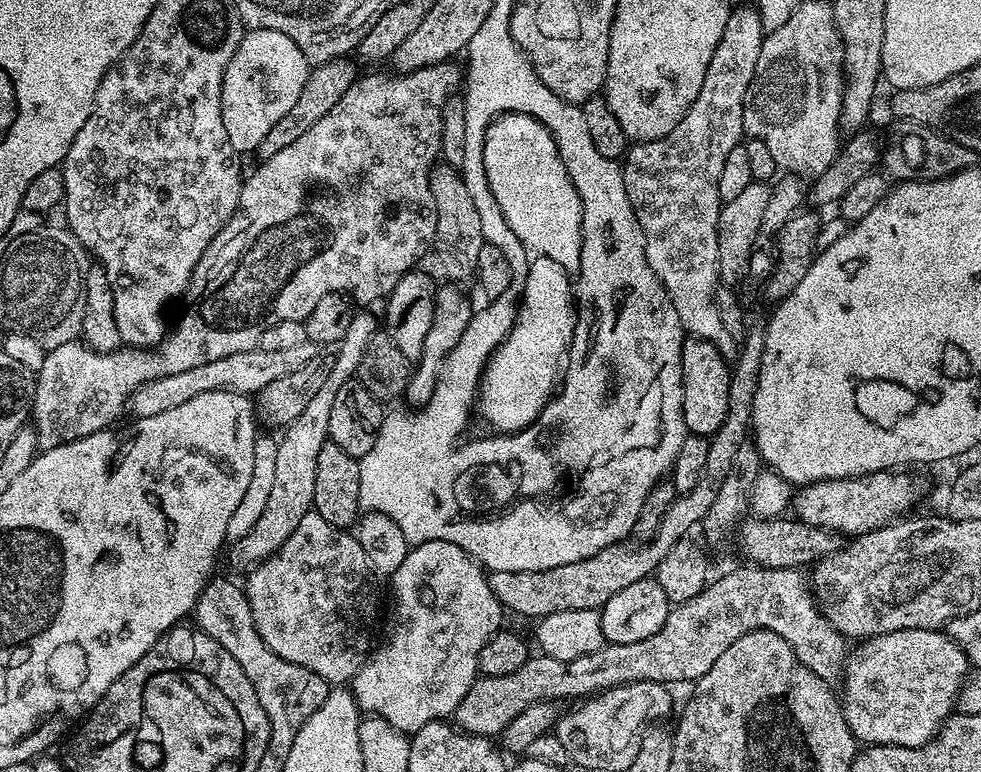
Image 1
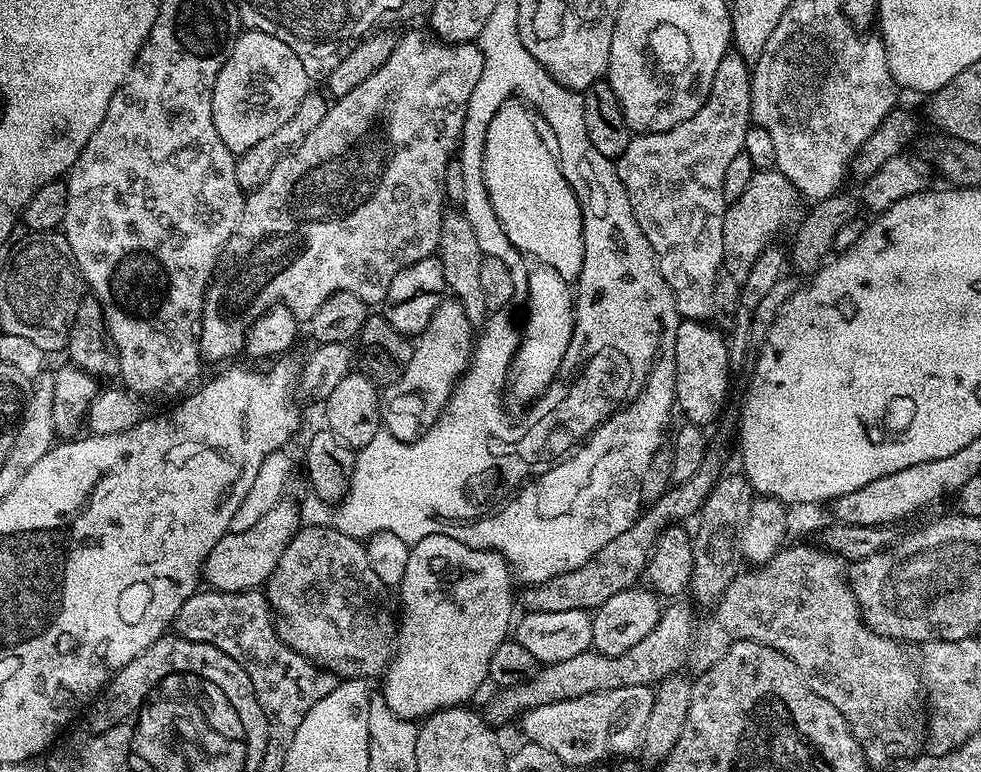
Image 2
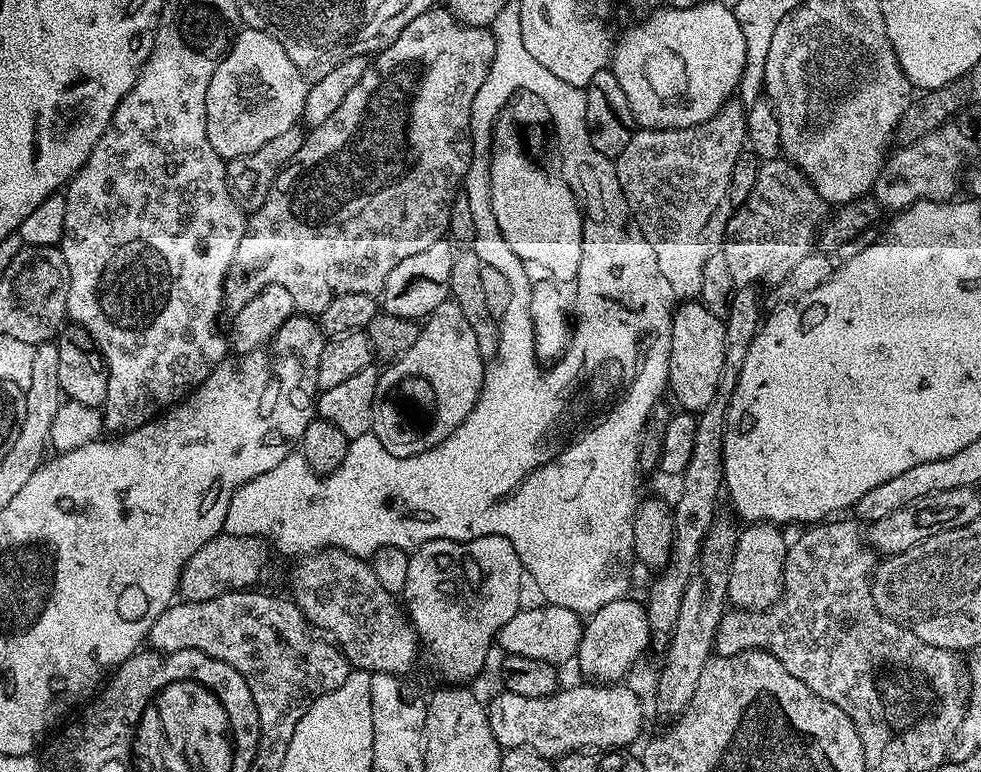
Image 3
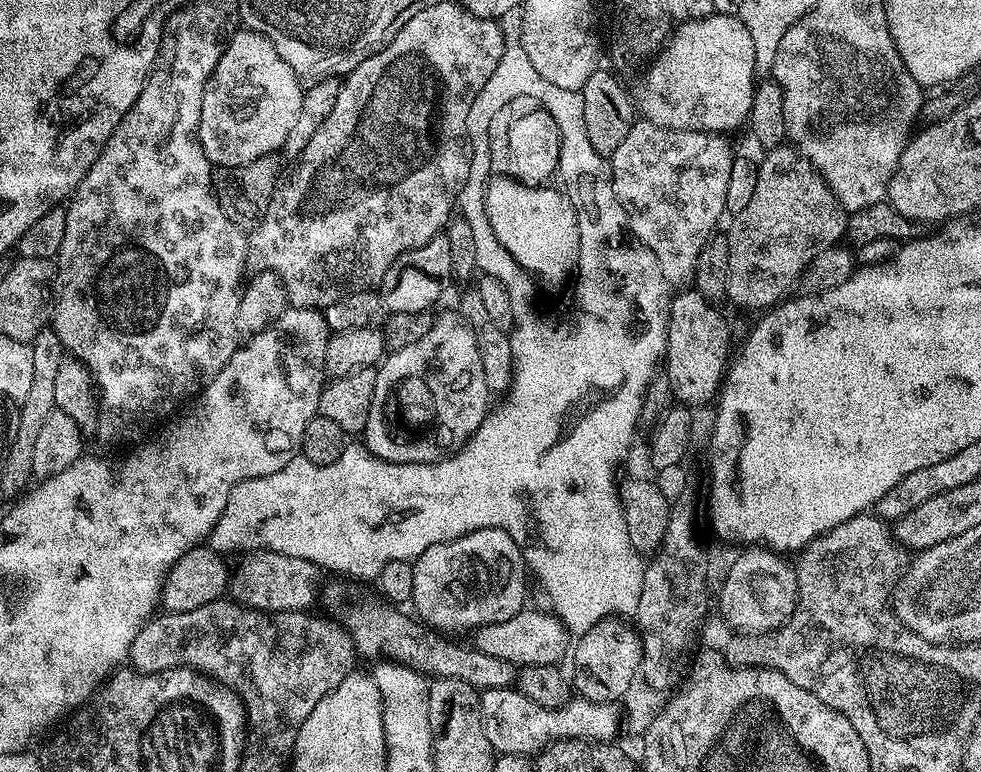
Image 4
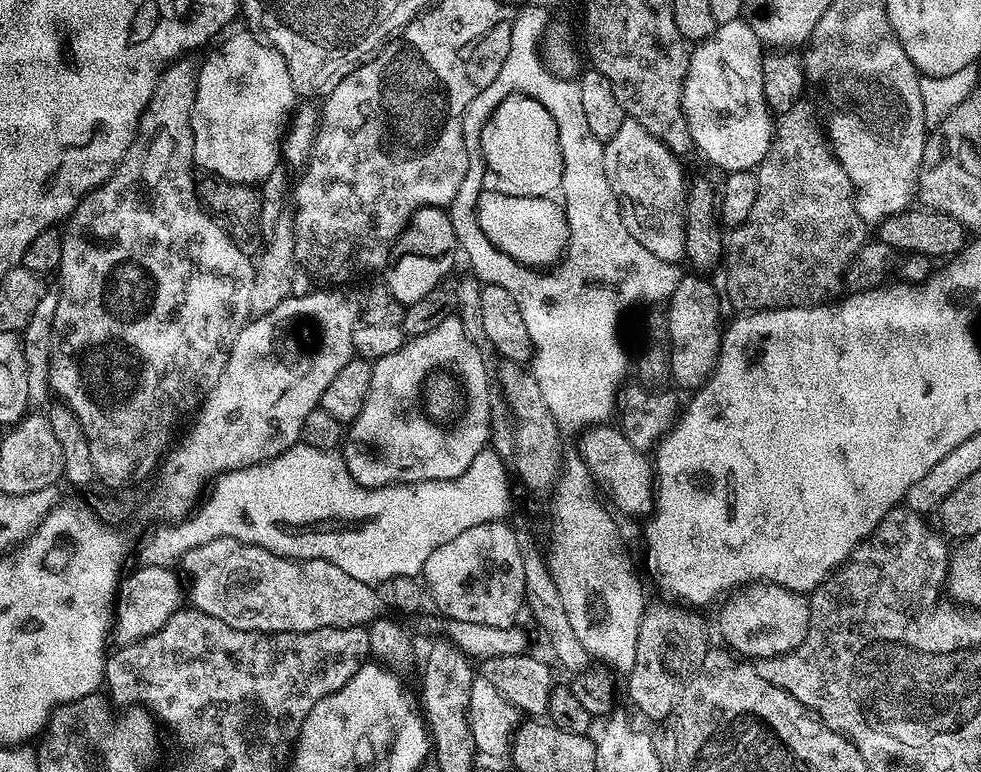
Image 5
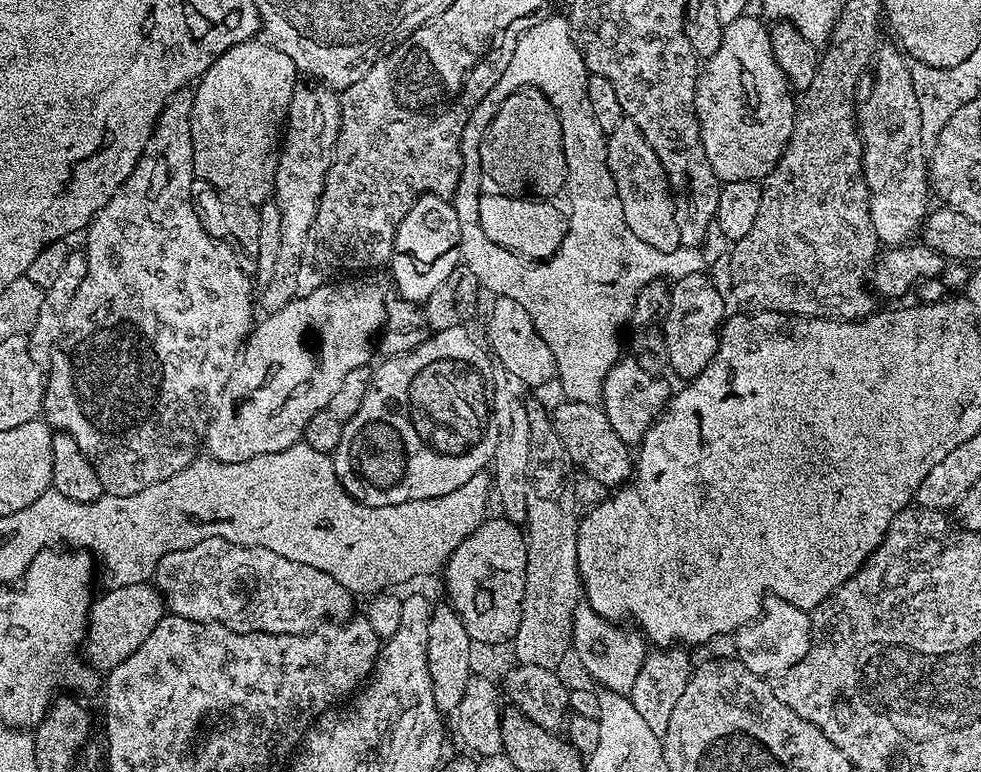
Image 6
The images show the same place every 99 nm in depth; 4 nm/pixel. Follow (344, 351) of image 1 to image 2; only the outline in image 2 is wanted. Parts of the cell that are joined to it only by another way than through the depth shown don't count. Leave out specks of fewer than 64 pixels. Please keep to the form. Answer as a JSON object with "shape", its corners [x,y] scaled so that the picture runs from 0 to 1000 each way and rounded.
{"shape":[[[287,645],[275,661],[271,661],[271,666],[267,666],[267,671],[263,671],[255,687],[234,687],[208,724],[206,746],[210,756],[212,751],[211,760],[222,767],[255,767],[272,758],[275,744],[279,744],[283,733],[283,723],[287,723],[292,707],[307,683],[305,661],[294,645]]]}

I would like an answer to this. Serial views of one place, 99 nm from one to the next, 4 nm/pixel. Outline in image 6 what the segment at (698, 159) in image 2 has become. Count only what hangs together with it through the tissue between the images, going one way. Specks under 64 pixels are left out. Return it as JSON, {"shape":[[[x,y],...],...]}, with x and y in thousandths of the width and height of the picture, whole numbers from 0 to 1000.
{"shape":[[[638,153],[625,171],[619,172],[620,219],[626,231],[626,241],[630,246],[630,256],[634,262],[634,277],[638,282],[638,293],[654,308],[667,324],[682,326],[694,320],[691,308],[691,288],[687,255],[681,246],[681,232],[677,224],[675,210],[671,210],[671,199],[663,194],[663,184]]]}

